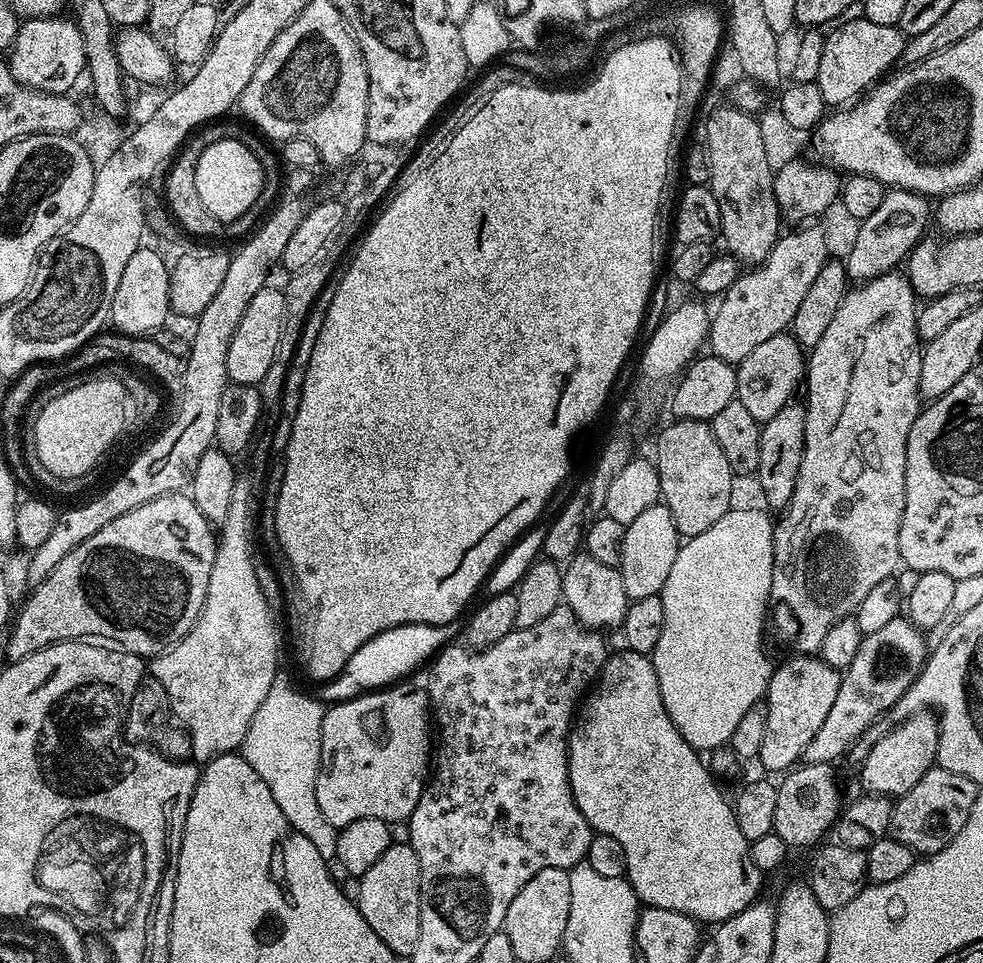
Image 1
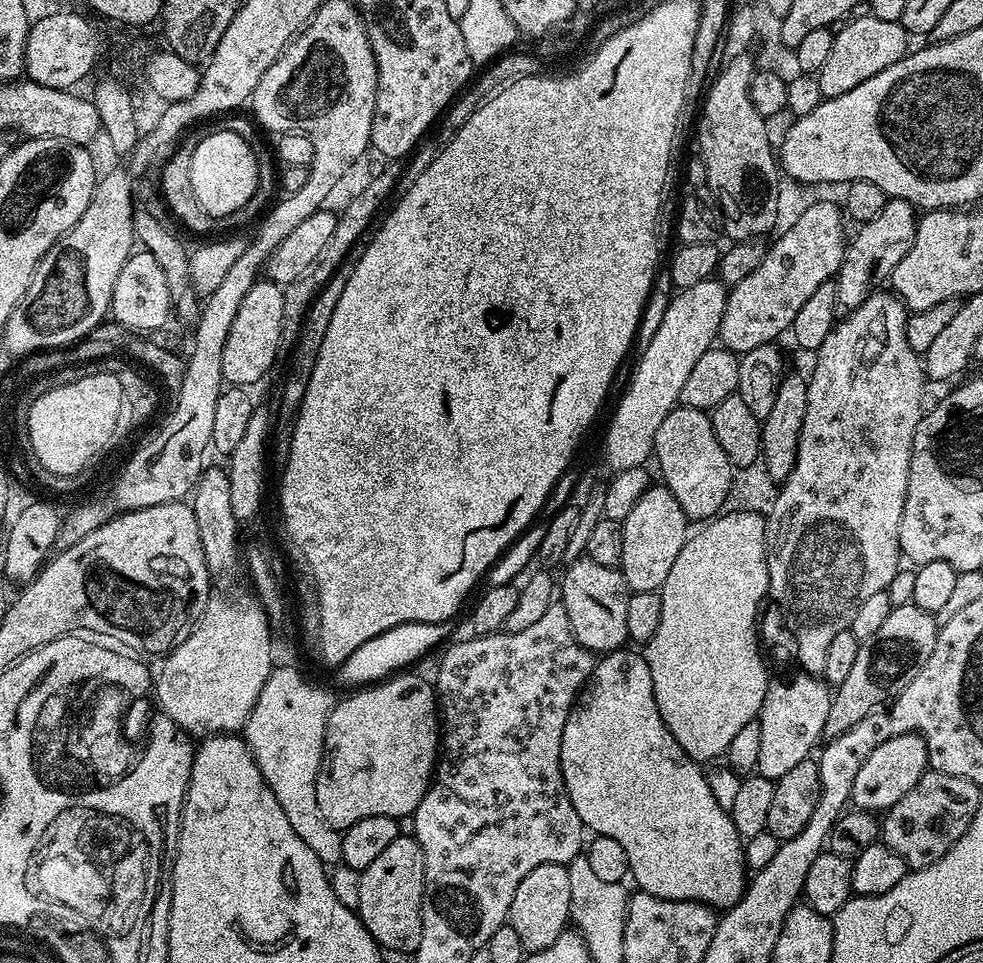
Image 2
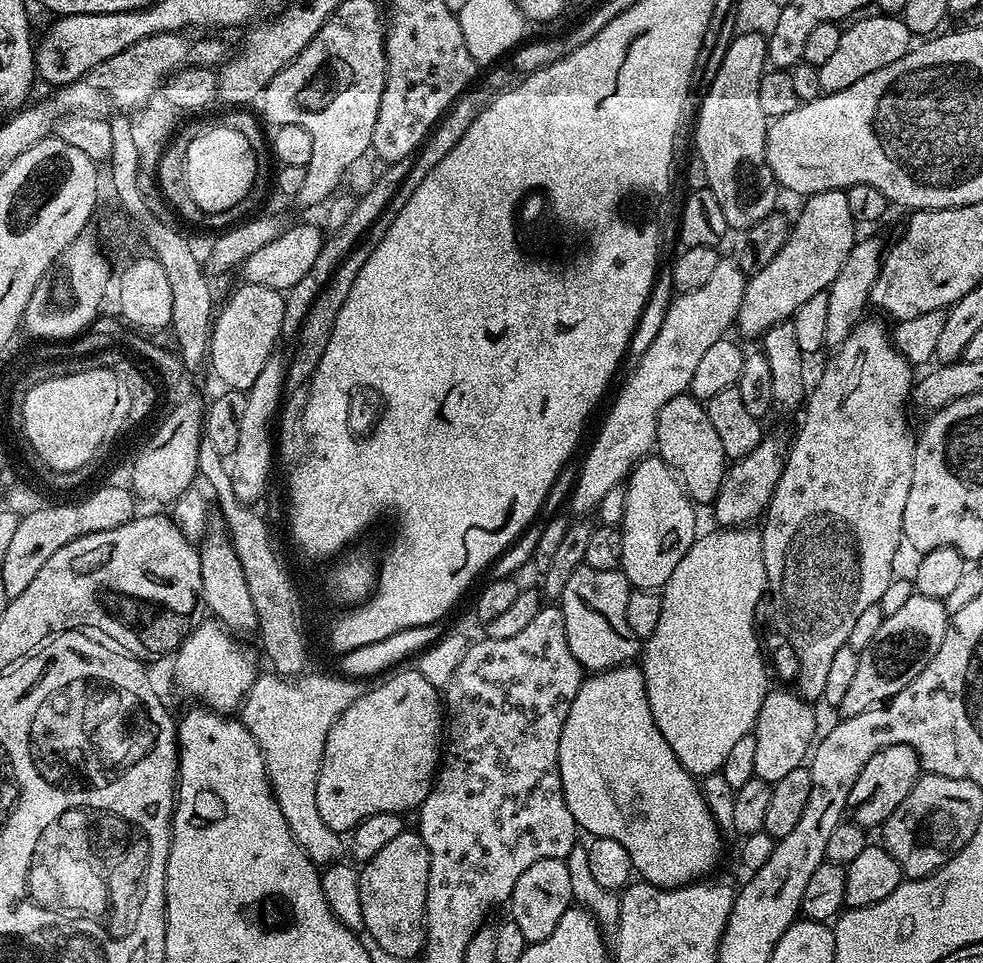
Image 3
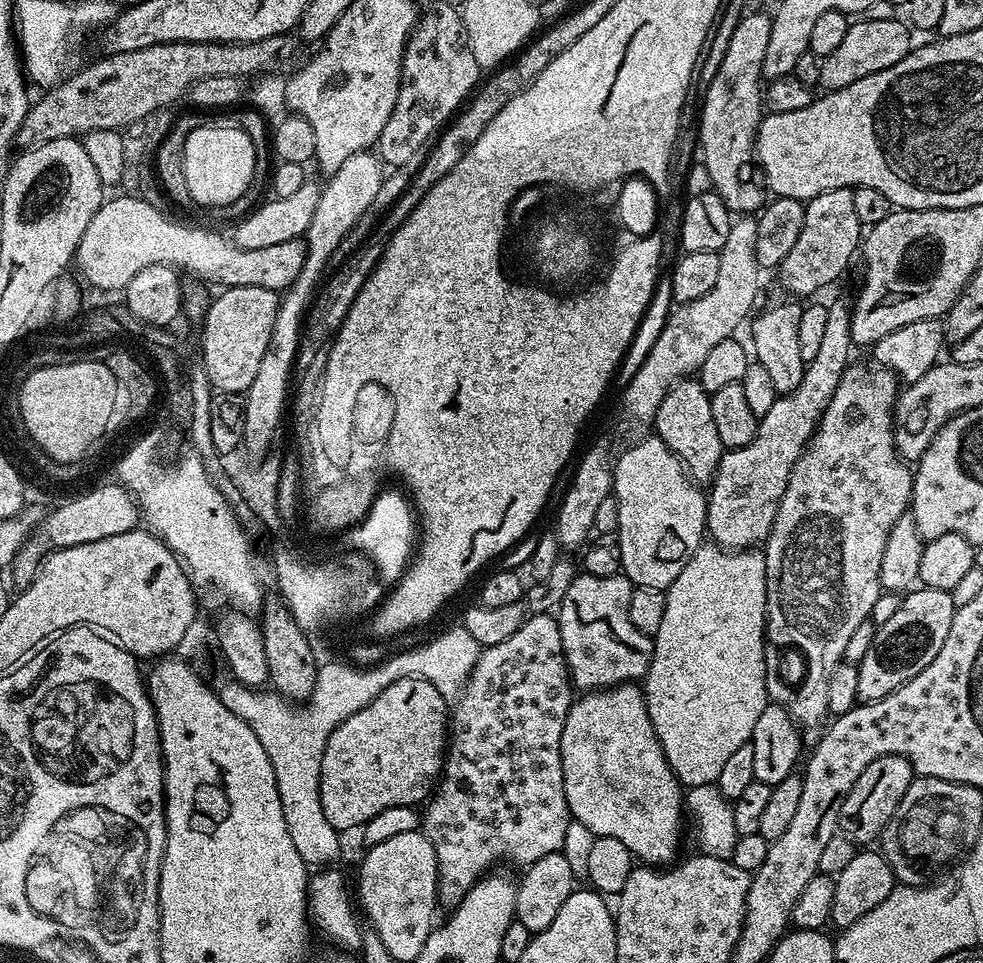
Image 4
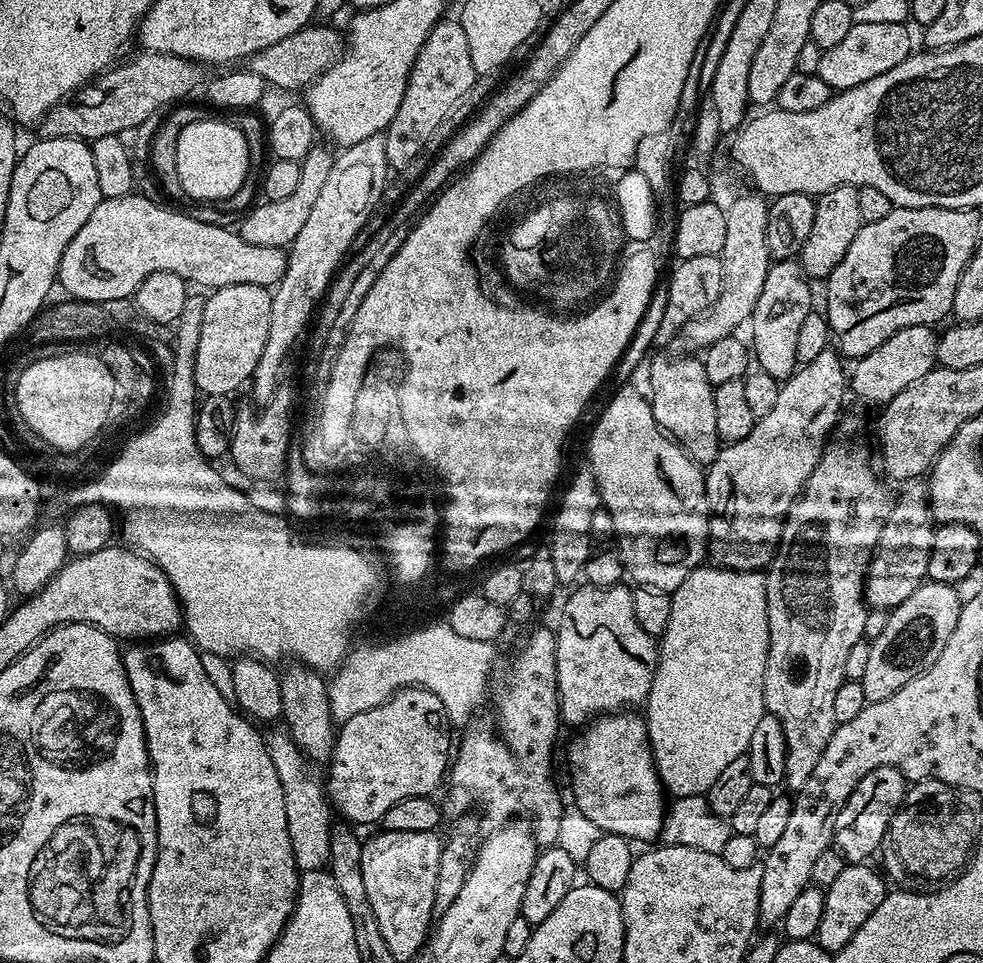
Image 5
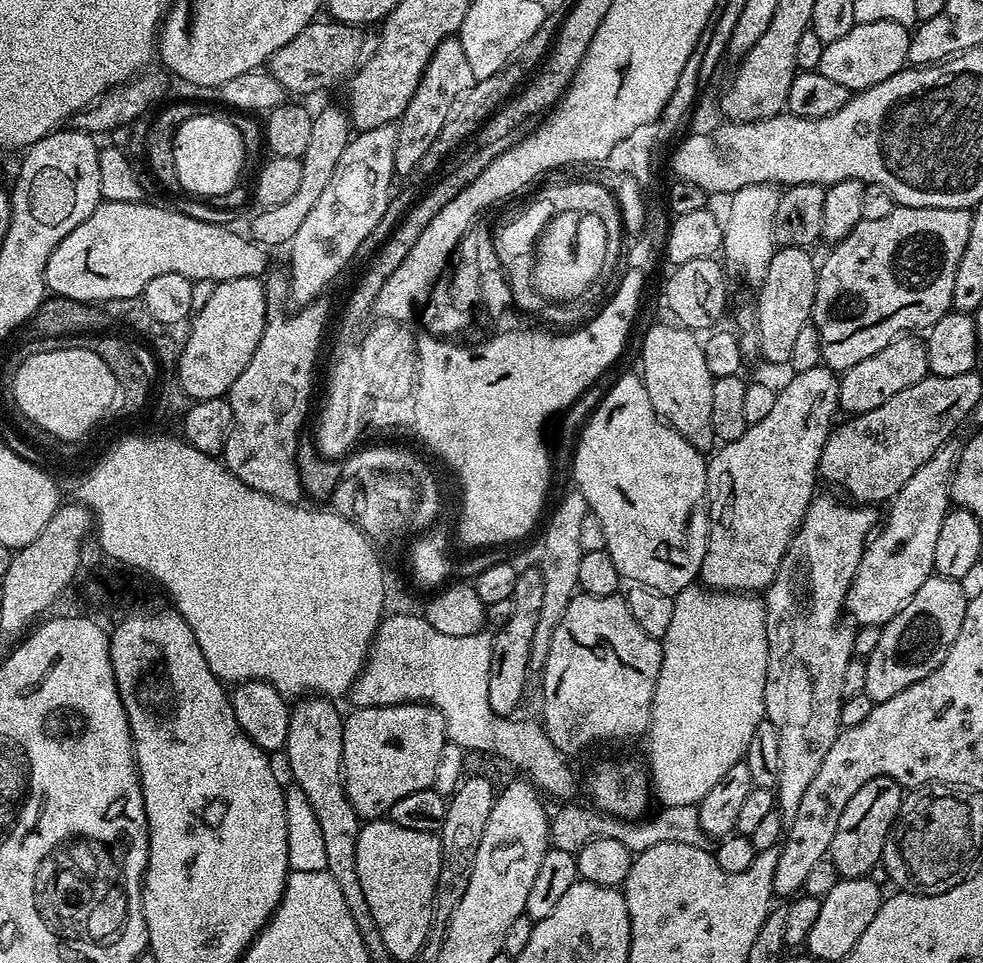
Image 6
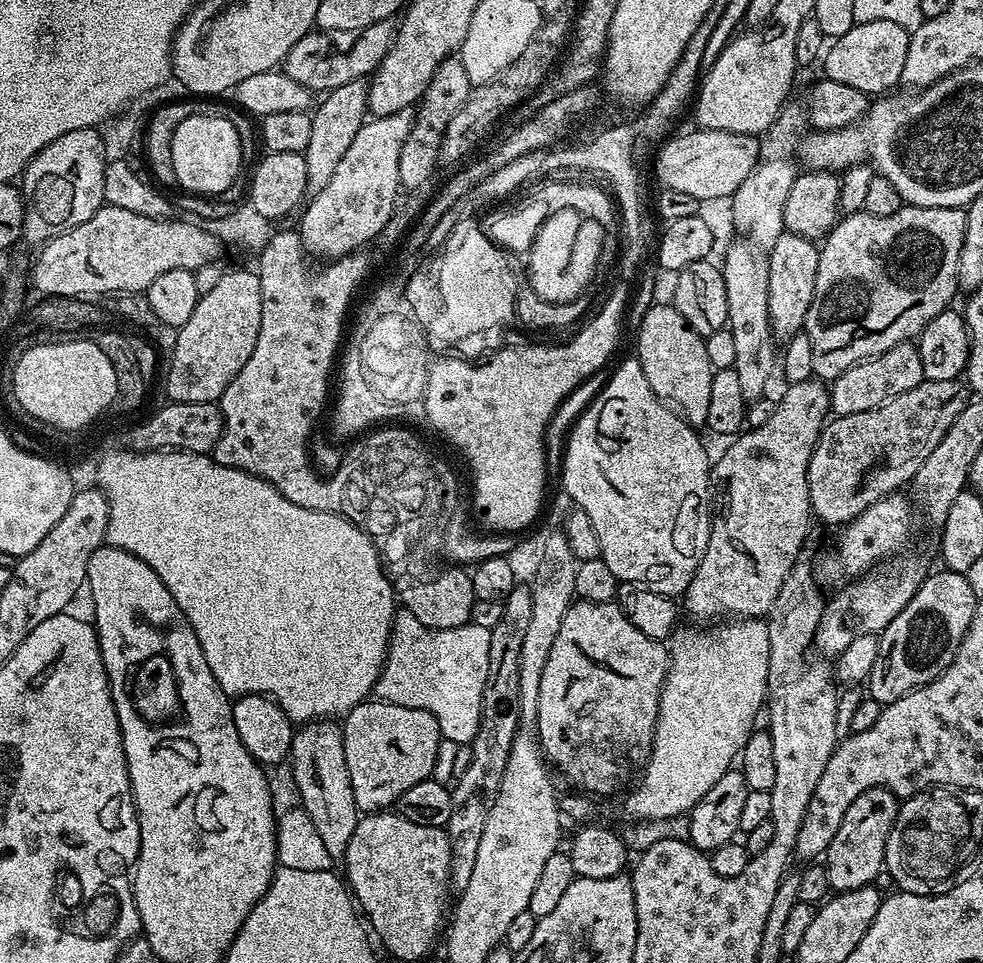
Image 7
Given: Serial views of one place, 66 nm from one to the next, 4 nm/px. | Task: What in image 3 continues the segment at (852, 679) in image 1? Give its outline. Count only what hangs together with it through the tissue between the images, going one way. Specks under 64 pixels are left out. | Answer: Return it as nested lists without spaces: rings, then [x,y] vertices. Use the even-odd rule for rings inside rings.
[[[913,594],[910,602],[903,604],[895,614],[885,616],[882,626],[878,626],[878,634],[874,634],[872,641],[859,652],[858,671],[842,698],[839,715],[862,714],[877,704],[891,700],[894,694],[910,686],[910,682],[914,682],[914,678],[926,670],[926,662],[938,654],[949,619],[950,613],[944,607],[944,601],[919,594]]]

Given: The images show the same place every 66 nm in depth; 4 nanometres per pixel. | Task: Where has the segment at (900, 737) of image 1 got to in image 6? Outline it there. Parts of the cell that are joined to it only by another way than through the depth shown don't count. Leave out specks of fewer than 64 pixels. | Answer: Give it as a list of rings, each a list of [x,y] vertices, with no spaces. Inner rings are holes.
[[[879,776],[870,778],[866,786],[858,786],[854,798],[846,802],[846,810],[842,810],[842,818],[838,818],[838,830],[832,839],[830,859],[841,878],[849,880],[859,876],[868,876],[871,868],[881,863],[886,837],[892,829],[896,815],[900,812],[900,803],[905,793],[902,786],[894,778]]]

